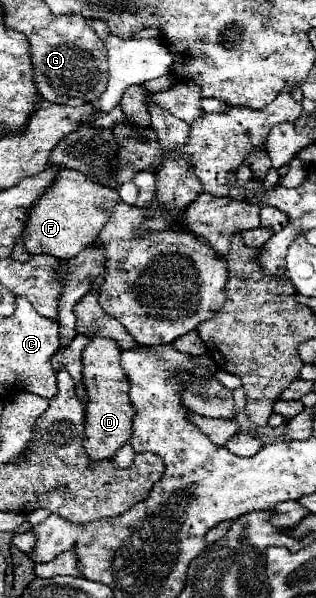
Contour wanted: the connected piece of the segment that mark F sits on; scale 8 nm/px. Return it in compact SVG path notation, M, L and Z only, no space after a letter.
M61 167L55 175L55 181L47 187L47 191L33 203L29 209L23 245L31 255L47 253L57 259L77 257L85 245L93 243L113 213L113 205L119 201L119 195L113 187L91 181L87 175L75 169Z

